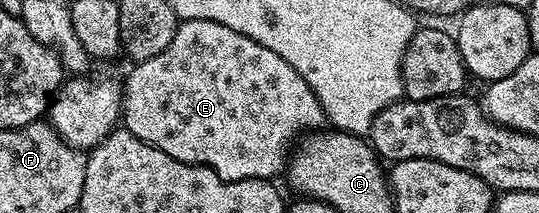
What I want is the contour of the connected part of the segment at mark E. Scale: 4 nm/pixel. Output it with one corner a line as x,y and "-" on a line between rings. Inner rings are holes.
206,19
181,21
167,49
151,57
150,60
138,62
133,68
135,68
134,71
123,79
121,114
124,130
130,131
136,139
141,139
144,143
151,144
152,147
163,149
163,153
167,153
167,157
175,157
175,161
210,167
212,171
219,173
219,177
223,177
229,183
244,179
276,180
276,175
286,170
291,148
298,136
312,132
326,122
323,109
319,105
319,97
311,93
311,85
307,85
307,81
303,81
303,77
299,77
299,73
295,73
295,69
291,69
291,65
287,65
287,61
283,61
279,53
271,53
271,49
263,49
259,41
251,41
251,37
243,37
243,33
235,33
235,29
227,29
227,25
219,25
215,21

